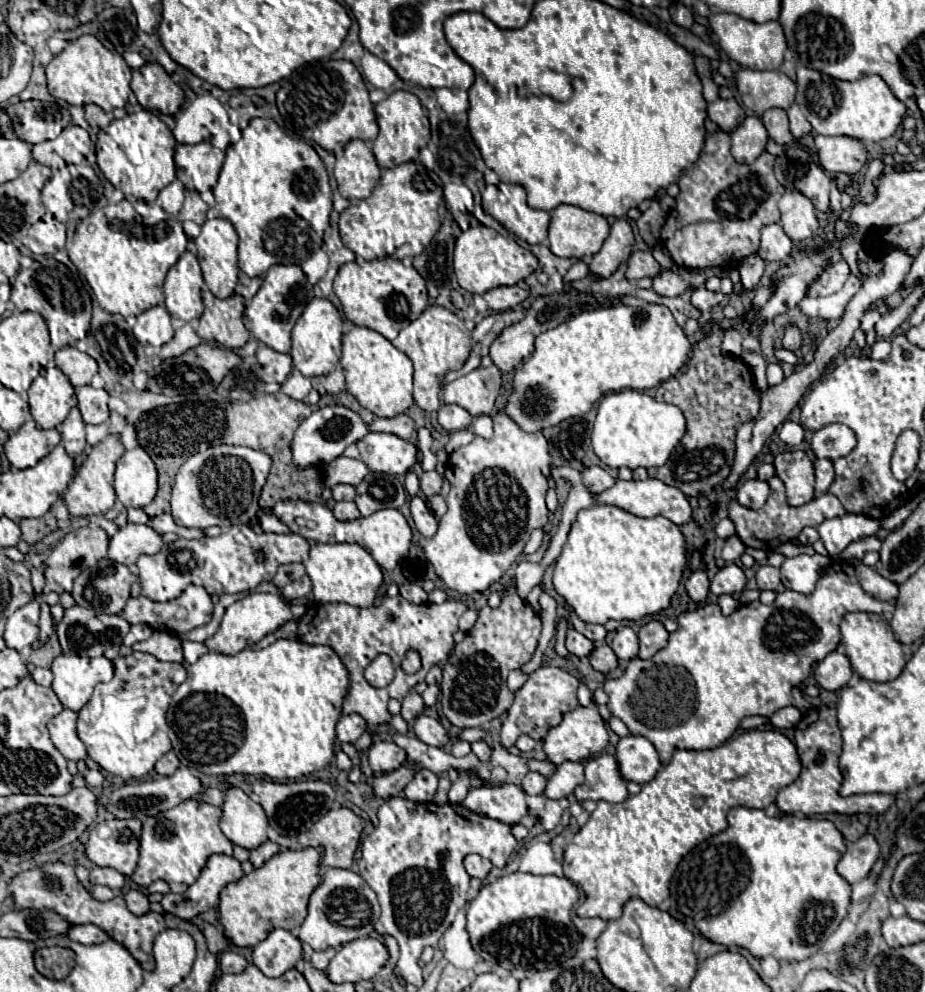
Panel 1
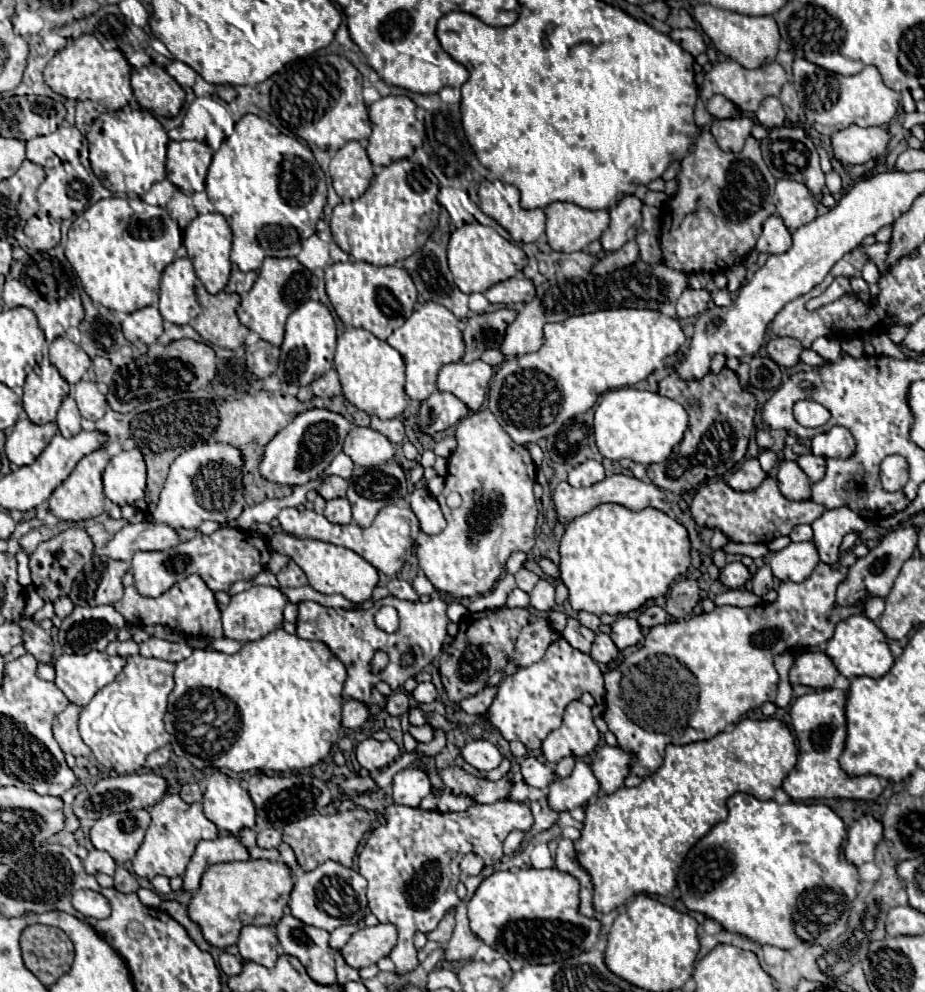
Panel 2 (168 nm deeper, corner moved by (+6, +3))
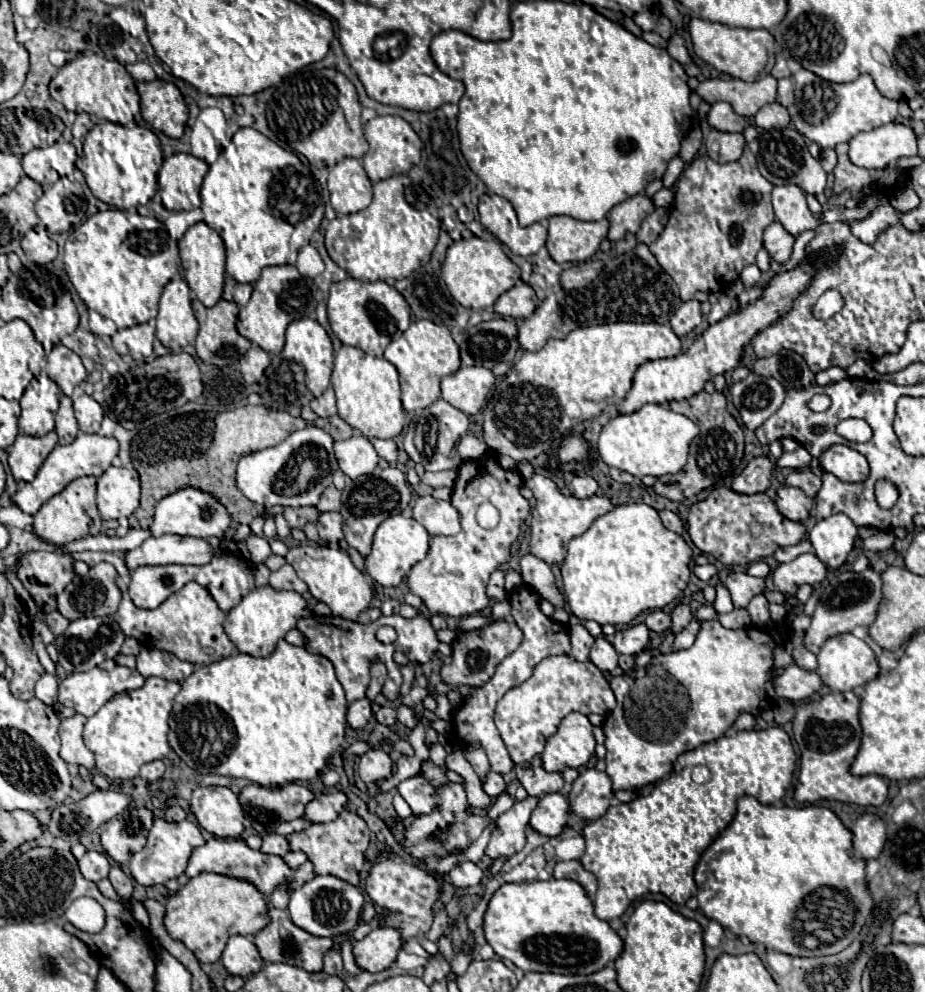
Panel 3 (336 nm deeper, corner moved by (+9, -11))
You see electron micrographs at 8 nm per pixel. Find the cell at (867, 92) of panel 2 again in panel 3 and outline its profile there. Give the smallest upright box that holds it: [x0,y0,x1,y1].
[789,70,899,148]

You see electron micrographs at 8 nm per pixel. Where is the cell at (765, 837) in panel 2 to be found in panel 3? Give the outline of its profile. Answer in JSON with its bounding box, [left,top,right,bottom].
[695,796,873,956]

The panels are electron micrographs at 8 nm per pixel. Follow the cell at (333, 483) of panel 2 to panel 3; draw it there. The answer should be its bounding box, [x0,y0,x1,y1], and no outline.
[317,484,341,512]

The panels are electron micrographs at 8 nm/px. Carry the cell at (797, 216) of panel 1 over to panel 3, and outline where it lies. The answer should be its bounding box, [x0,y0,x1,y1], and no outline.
[773,184,819,234]

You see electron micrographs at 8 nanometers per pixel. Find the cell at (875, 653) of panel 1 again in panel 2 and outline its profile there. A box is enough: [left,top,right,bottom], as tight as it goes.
[826,614,894,678]

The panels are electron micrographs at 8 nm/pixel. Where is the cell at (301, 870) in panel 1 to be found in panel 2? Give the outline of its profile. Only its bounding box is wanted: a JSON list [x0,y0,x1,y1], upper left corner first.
[188,860,294,948]

